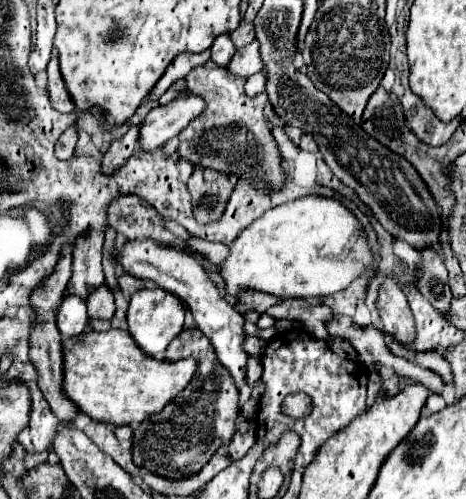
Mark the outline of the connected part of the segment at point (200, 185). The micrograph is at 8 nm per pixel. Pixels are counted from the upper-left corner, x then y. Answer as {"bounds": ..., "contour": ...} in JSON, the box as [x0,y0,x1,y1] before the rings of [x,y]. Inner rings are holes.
{"bounds":[186,169,234,223],"contour":[[[196,169],[186,185],[192,195],[194,217],[198,217],[198,223],[218,221],[226,209],[230,191],[234,191],[234,183],[228,181],[228,175],[212,169]]]}

